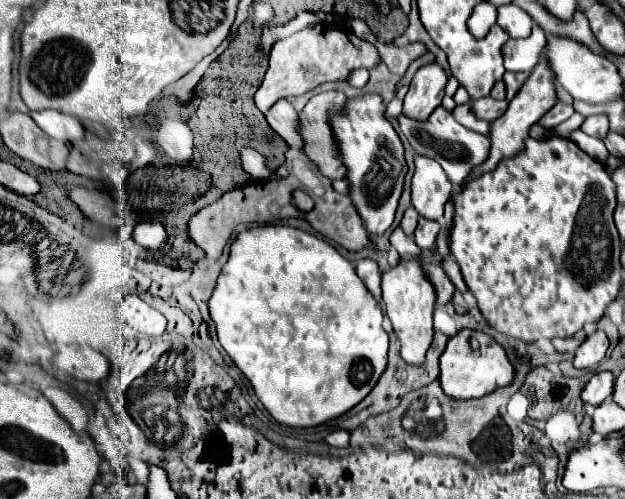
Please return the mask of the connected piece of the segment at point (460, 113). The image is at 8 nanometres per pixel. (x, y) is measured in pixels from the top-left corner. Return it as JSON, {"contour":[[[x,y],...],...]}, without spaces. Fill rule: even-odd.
{"contour":[[[465,103],[465,105],[457,105],[457,107],[453,109],[453,115],[455,115],[455,119],[457,119],[461,125],[465,125],[465,127],[469,127],[469,129],[473,129],[473,131],[483,133],[483,121],[477,119],[475,113],[471,113],[471,109],[467,107],[467,103]]]}

